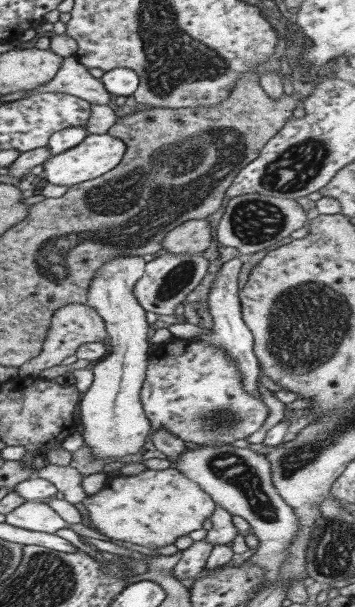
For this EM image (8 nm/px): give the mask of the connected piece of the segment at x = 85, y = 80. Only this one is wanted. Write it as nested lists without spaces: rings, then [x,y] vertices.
[[[75,56],[65,57],[57,73],[44,85],[27,90],[25,97],[44,92],[55,92],[80,97],[90,104],[107,105],[110,93],[103,88],[101,80],[93,78],[87,70],[88,68],[81,65]]]

